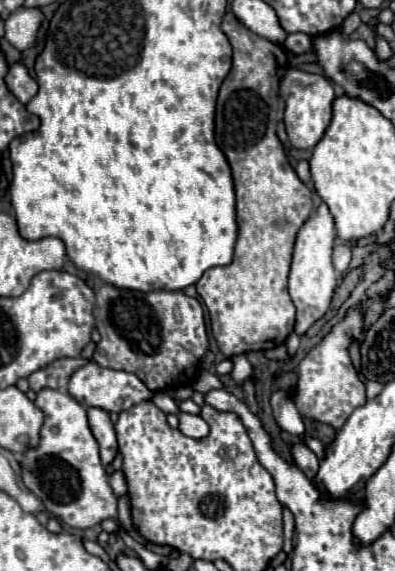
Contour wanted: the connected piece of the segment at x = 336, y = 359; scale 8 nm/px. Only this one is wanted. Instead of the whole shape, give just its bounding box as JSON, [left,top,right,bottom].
[295,307,365,429]

